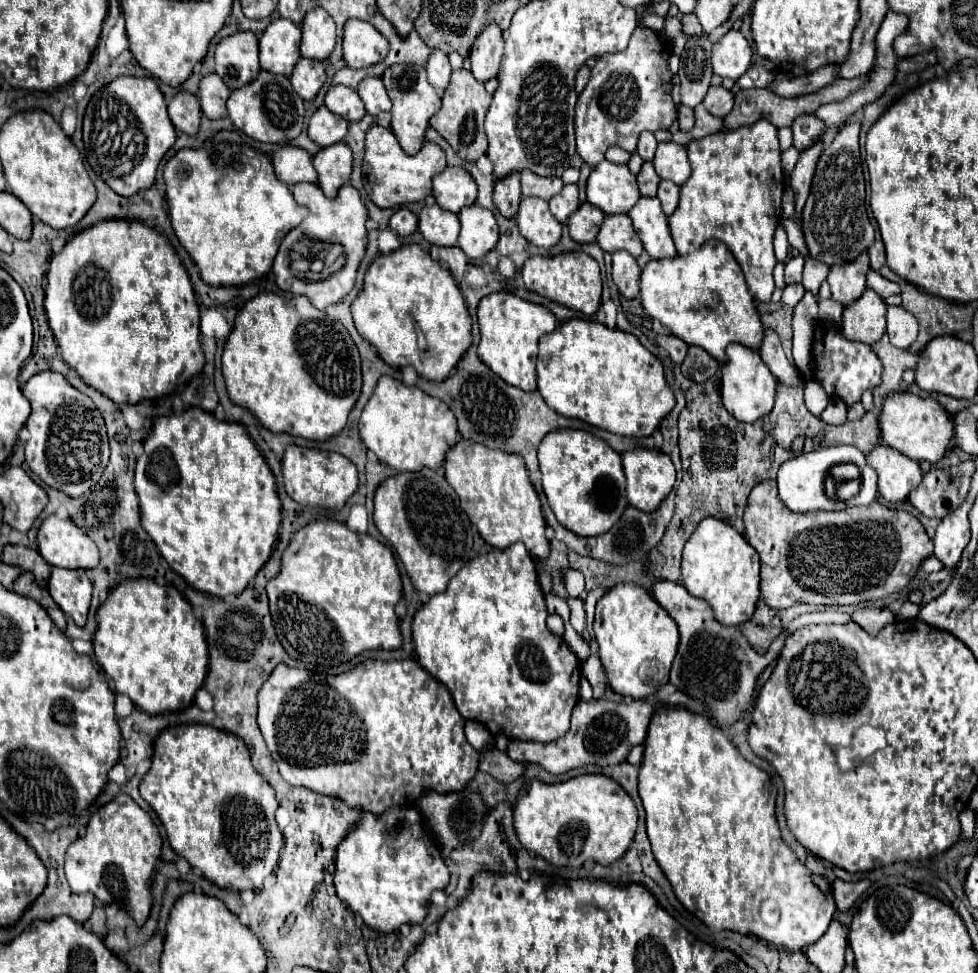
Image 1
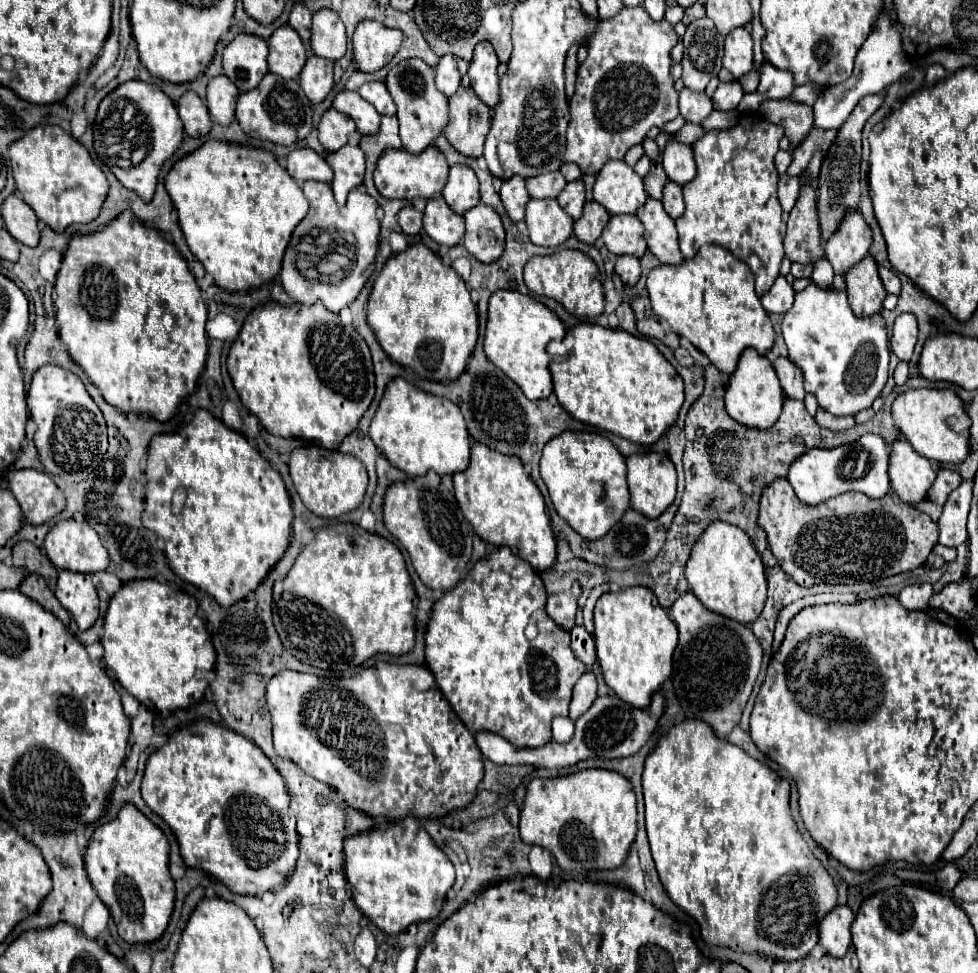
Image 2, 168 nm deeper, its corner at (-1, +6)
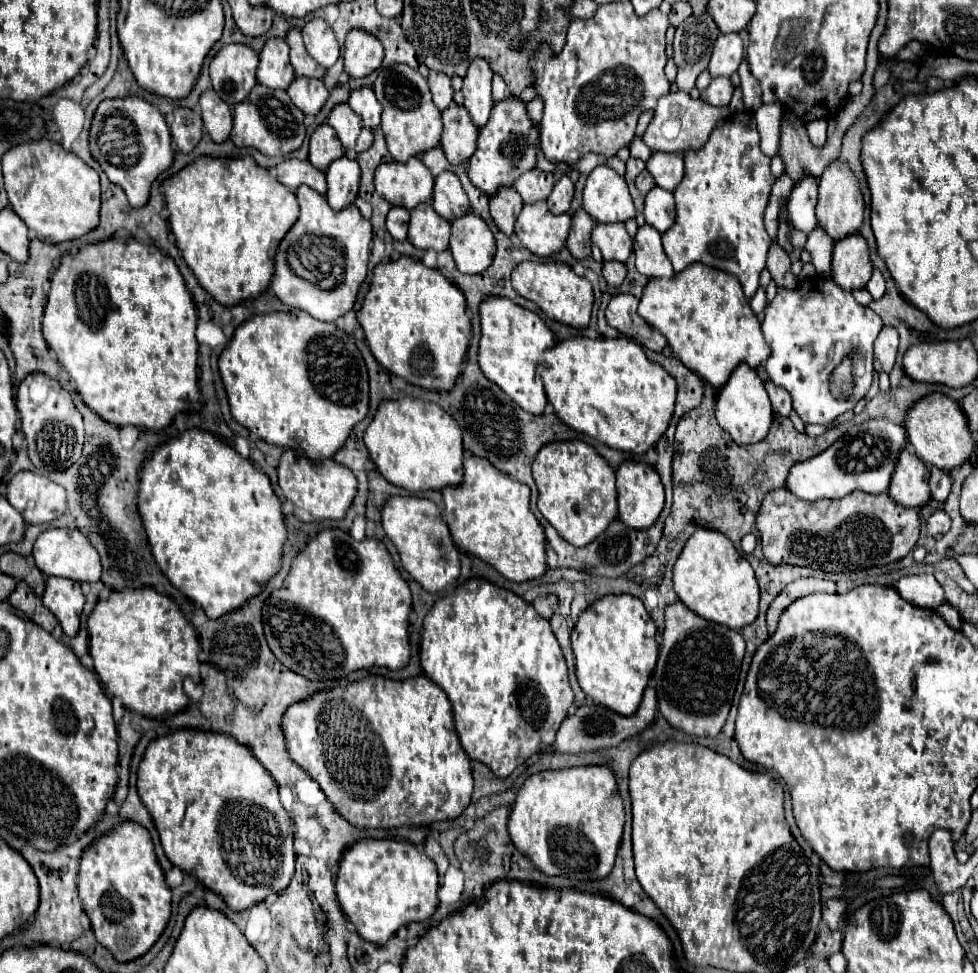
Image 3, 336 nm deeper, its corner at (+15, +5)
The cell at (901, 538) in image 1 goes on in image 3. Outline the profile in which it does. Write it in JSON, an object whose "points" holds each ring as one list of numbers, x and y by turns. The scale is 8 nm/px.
{"points":[[774,489,760,507,756,525,762,537,762,551,770,563,794,563,794,565,816,565,822,571,844,571,846,567,876,567,888,565,906,557,920,535,918,509,908,509,892,501,886,493,864,493,856,491,844,499,820,499,814,503,794,497,788,489]]}

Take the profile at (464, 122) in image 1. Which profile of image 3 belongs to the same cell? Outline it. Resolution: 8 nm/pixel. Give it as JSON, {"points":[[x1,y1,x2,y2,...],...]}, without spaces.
{"points":[[452,103,444,113,444,133,442,133,442,151,446,159,454,165,466,163,476,151,478,127,472,125,464,107]]}

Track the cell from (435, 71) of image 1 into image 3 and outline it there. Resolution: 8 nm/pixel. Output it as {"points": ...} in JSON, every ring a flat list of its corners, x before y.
{"points":[[430,73,428,83,430,83,430,91,432,91,434,105,436,105,440,111,448,109,450,103,452,103,452,99,454,99,454,89,452,89,450,77,444,75,444,73]]}

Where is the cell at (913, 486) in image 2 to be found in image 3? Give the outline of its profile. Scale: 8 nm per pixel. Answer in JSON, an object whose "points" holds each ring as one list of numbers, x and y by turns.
{"points":[[912,449,900,453,896,473,892,475,888,495,904,507,924,507,930,501,930,469,920,461]]}

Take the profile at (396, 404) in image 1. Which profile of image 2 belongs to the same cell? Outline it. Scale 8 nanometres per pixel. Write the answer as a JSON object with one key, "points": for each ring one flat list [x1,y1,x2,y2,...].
{"points":[[392,378,386,384,368,434,388,462,410,476,426,474,430,468,438,474,454,474,466,470,470,462,470,440,460,408,446,398,420,390,404,378]]}

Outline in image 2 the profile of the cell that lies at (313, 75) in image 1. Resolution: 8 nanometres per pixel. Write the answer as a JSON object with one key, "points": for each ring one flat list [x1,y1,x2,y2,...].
{"points":[[310,56,298,76,298,82,312,104,322,102,334,86,332,62,320,56]]}

